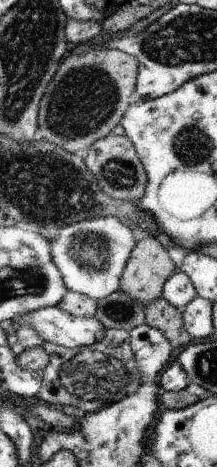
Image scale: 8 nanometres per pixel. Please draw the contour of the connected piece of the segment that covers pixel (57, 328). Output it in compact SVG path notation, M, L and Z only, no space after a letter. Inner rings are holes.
M57 306L38 309L16 322L32 325L44 343L69 349L99 343L107 330L95 316L76 317Z

